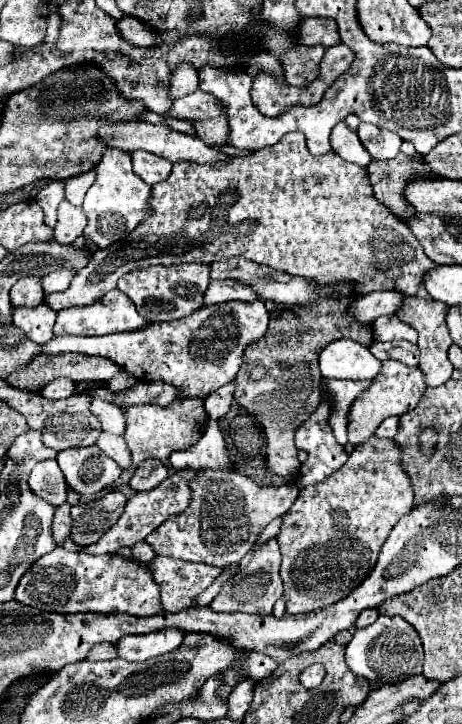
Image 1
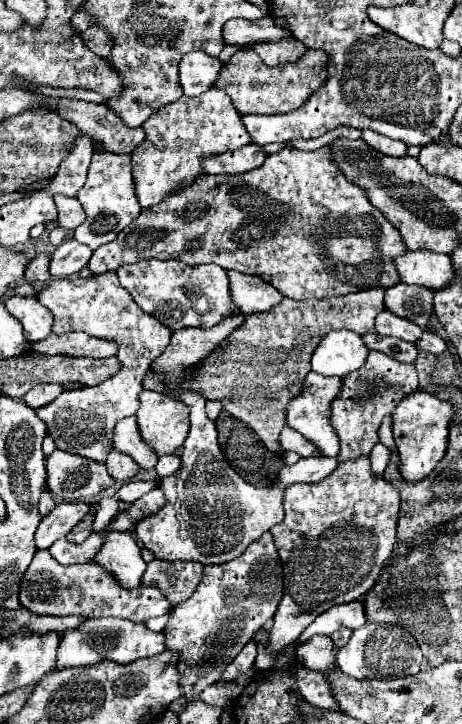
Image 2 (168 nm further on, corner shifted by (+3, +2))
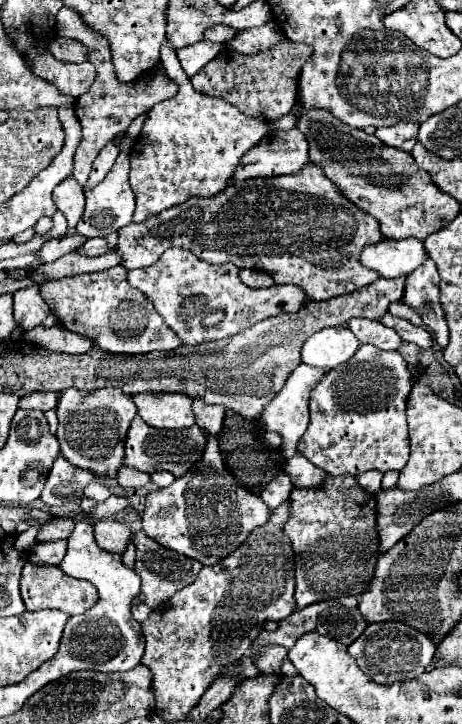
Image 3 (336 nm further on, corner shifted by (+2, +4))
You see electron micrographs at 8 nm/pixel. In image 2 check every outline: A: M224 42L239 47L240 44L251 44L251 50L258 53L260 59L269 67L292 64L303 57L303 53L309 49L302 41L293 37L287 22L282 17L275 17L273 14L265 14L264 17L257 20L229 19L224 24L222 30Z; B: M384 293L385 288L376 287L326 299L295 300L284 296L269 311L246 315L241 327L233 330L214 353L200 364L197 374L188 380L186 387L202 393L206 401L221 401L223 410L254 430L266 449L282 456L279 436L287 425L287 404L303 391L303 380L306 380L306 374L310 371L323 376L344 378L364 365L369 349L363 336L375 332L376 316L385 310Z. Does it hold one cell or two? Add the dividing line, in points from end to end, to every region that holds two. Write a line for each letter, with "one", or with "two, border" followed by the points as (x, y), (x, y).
A: two, border (292, 36), (288, 35), (278, 40), (254, 42), (251, 44)
B: two, border (362, 336), (347, 329), (328, 332), (315, 346), (310, 357), (312, 370)

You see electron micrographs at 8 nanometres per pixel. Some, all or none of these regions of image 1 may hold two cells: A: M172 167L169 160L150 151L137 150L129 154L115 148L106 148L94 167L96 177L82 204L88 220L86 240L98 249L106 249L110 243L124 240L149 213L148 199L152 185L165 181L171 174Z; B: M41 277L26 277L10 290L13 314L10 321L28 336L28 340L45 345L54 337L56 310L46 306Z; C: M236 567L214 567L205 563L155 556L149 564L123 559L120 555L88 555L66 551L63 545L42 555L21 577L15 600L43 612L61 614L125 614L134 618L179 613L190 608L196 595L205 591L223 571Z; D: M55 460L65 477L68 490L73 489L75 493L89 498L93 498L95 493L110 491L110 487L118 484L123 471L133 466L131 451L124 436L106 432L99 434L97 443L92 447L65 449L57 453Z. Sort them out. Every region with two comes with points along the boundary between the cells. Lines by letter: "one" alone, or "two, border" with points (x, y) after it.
A: two, border (130, 153), (132, 170), (151, 186)
B: two, border (43, 302), (35, 306), (17, 306), (14, 308)
C: two, border (148, 564), (152, 579), (160, 590), (162, 607), (166, 611)
D: two, border (96, 443), (109, 457), (123, 470)

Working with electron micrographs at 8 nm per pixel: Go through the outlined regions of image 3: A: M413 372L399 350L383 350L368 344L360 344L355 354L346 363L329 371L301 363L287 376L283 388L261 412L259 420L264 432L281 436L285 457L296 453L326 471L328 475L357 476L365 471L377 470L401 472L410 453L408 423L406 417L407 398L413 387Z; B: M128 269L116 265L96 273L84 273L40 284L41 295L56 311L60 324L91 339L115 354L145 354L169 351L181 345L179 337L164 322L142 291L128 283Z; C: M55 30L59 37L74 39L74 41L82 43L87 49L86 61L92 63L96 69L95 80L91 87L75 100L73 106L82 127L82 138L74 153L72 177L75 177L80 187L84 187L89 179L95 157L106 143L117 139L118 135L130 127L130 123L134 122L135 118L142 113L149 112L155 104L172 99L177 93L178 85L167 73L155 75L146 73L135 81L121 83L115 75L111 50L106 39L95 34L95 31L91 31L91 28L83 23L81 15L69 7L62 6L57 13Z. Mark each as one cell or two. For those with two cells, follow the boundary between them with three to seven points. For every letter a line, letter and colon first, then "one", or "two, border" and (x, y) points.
A: two, border (326, 371), (308, 394), (309, 421), (303, 434), (298, 439), (295, 447), (297, 452)
B: one
C: one

